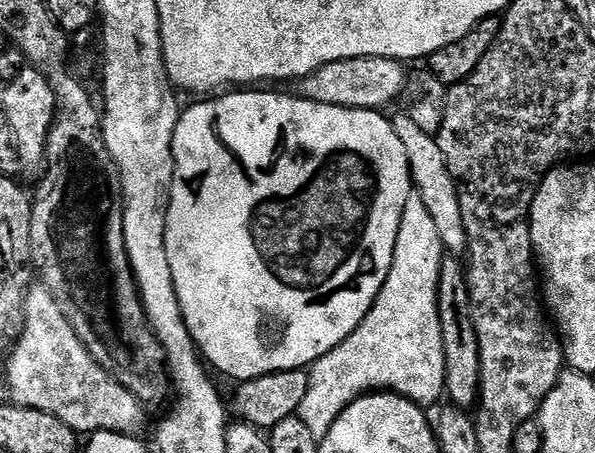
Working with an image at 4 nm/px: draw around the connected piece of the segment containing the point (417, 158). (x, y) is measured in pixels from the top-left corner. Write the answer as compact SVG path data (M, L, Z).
M398 113L397 116L392 116L391 122L399 141L403 141L403 149L407 149L409 172L413 178L415 193L423 197L423 205L427 205L431 212L435 230L439 233L439 241L448 254L464 256L467 251L467 233L463 229L463 213L459 209L457 181L451 177L451 169L447 169L443 149L439 149L436 138L423 133L423 129L419 129L419 125L415 125L409 115Z

